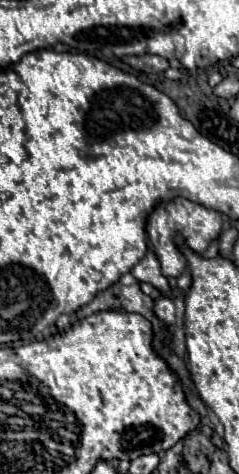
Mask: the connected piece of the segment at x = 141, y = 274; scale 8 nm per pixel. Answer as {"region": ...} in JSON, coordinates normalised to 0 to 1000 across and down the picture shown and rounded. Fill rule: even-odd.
{"region":[[[619,527],[619,536],[552,565],[552,582],[561,582],[577,595],[619,595],[619,599],[636,599],[644,608],[661,608],[661,612],[686,616],[686,620],[703,620],[703,616],[720,612],[711,599],[703,599],[703,591],[678,582],[678,574],[669,574],[669,553],[653,549],[653,540],[644,540],[636,527]]]}

